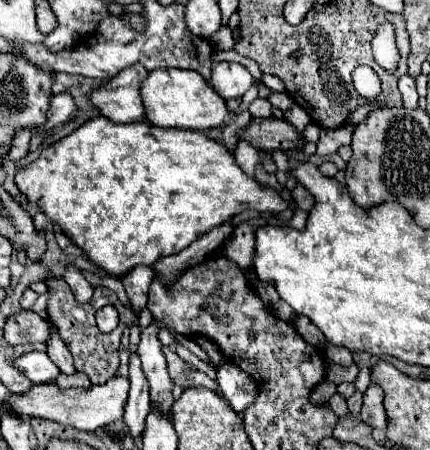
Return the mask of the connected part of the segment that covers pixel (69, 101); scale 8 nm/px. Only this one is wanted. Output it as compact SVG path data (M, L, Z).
M62 91L58 95L52 97L52 103L50 103L50 111L48 111L48 123L44 127L40 127L38 131L48 131L52 129L54 125L58 125L60 121L68 121L68 117L72 115L74 111L74 99L70 93Z

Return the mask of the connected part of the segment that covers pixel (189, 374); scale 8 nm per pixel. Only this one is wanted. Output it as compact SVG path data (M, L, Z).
M164 347L164 355L166 355L166 361L168 361L168 373L170 373L174 385L180 385L182 389L188 389L188 387L208 387L208 389L212 389L212 391L216 391L220 395L216 381L208 379L204 373L196 371L192 365L184 363L168 347Z

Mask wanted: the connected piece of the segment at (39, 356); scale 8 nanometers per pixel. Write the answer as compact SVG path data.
M32 351L24 353L16 359L16 367L32 381L32 383L54 383L60 375L60 369L50 361L46 353Z

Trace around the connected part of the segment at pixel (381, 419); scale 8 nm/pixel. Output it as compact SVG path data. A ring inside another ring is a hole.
M374 383L364 393L364 405L362 405L360 417L362 417L364 423L368 423L374 429L380 429L380 431L388 429L386 427L388 425L388 417L384 413L384 393Z

